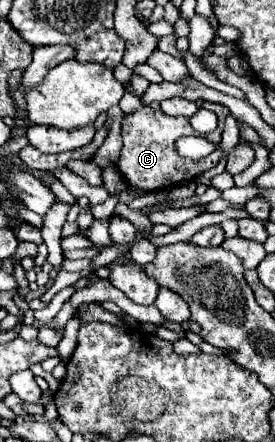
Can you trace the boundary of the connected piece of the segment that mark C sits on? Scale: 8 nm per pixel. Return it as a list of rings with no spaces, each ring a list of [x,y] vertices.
[[[204,101],[201,104],[202,108],[215,112],[217,114],[217,128],[213,132],[207,134],[207,140],[211,140],[217,148],[201,158],[201,160],[189,160],[189,158],[181,158],[175,150],[175,142],[181,138],[181,136],[199,136],[191,124],[189,124],[189,118],[185,116],[167,116],[163,110],[153,110],[149,106],[143,106],[139,108],[137,112],[133,114],[127,114],[121,122],[121,140],[123,140],[123,146],[121,146],[121,152],[119,152],[119,160],[117,160],[117,168],[121,170],[123,178],[127,180],[127,186],[129,188],[139,188],[143,192],[153,192],[153,190],[163,190],[167,186],[171,186],[173,182],[185,182],[185,180],[193,180],[197,176],[201,176],[203,172],[211,170],[211,166],[217,166],[223,158],[223,150],[221,150],[221,132],[223,132],[223,124],[225,124],[225,118],[229,114],[229,110],[221,104],[216,104],[209,101]]]

